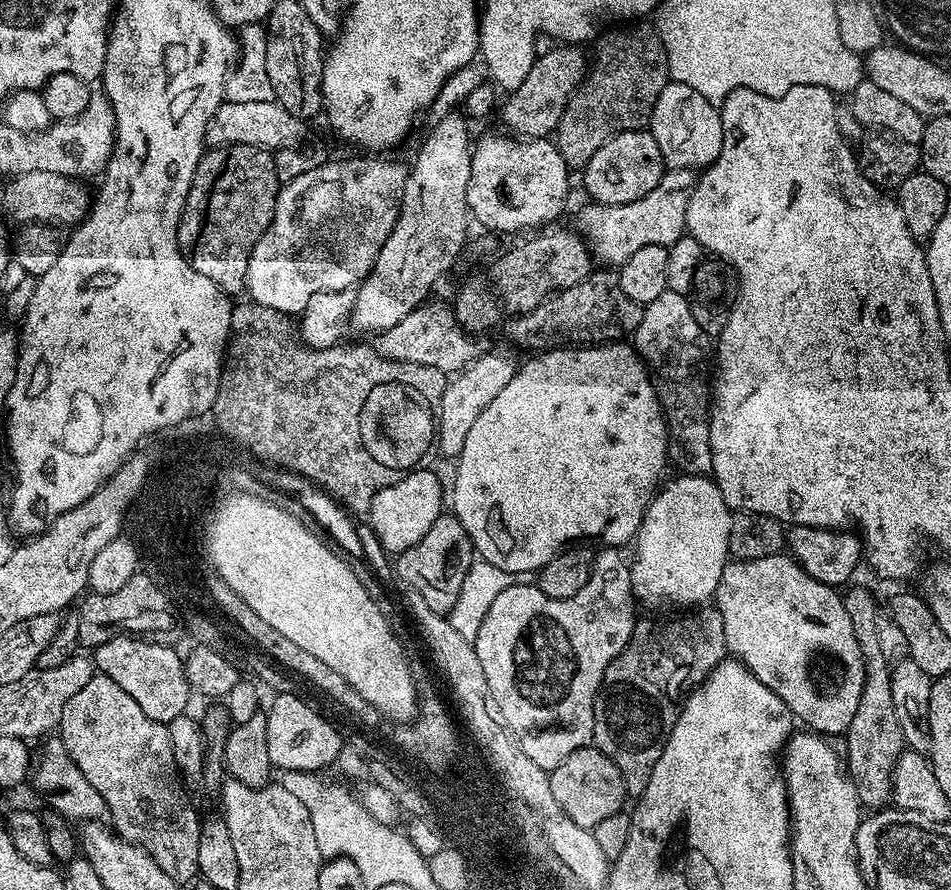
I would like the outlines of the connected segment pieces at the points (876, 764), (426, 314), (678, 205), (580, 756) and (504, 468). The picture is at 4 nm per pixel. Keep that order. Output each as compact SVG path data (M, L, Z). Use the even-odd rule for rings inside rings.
M851 588L843 593L844 605L850 626L854 626L854 638L858 638L858 646L864 655L864 685L858 710L854 710L854 718L846 733L846 771L852 778L861 805L868 810L880 810L892 799L892 771L906 745L898 714L894 710L890 660L883 656L879 641L882 622L879 622L876 612L876 600L868 588Z
M425 302L414 309L402 322L390 326L390 330L382 330L371 337L370 347L386 360L406 362L420 370L436 368L445 374L456 374L472 363L472 340L464 333L459 324L457 313L444 304Z
M674 168L665 171L658 186L654 186L654 190L650 190L650 194L640 200L629 204L602 204L586 209L580 224L584 227L583 239L586 241L587 251L599 263L600 260L604 263L601 265L619 266L626 262L626 258L630 258L630 254L642 250L642 246L672 244L685 235L686 202L693 183L693 169Z
M585 746L574 750L566 762L562 762L548 773L550 778L550 794L554 794L554 802L562 816L578 826L592 829L598 826L610 814L618 814L625 807L626 793L622 774L606 754L602 754L595 746Z
M609 342L599 346L565 346L562 348L554 348L551 350L541 351L533 360L528 360L525 364L521 363L516 369L514 378L510 378L510 382L498 394L498 398L494 398L494 402L490 402L490 406L486 406L486 410L482 410L482 414L478 414L478 419L475 420L474 426L470 426L470 434L466 434L466 442L462 442L462 450L456 464L456 481L453 482L452 488L450 484L450 508L451 511L462 522L462 526L466 530L466 534L472 540L472 547L475 555L481 560L485 560L488 564L498 566L498 570L506 570L513 574L519 572L532 572L531 574L539 573L540 569L546 566L546 562L550 562L550 558L554 558L557 552L564 551L565 547L573 542L584 542L587 536L597 536L604 546L625 546L631 545L635 541L636 533L640 531L640 523L648 509L648 503L652 501L652 497L656 495L661 487L662 479L660 475L664 472L664 464L669 463L668 459L668 427L664 421L664 412L660 409L660 403L656 397L656 391L652 385L652 377L648 374L648 369L644 366L644 361L636 353L635 347L628 342Z

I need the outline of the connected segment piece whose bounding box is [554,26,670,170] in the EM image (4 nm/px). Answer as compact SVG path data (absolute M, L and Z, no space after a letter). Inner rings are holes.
M620 26L603 33L584 80L568 99L554 133L554 143L569 169L583 170L594 150L610 137L643 129L652 119L658 94L670 83L666 50L655 27L636 27L640 26Z

